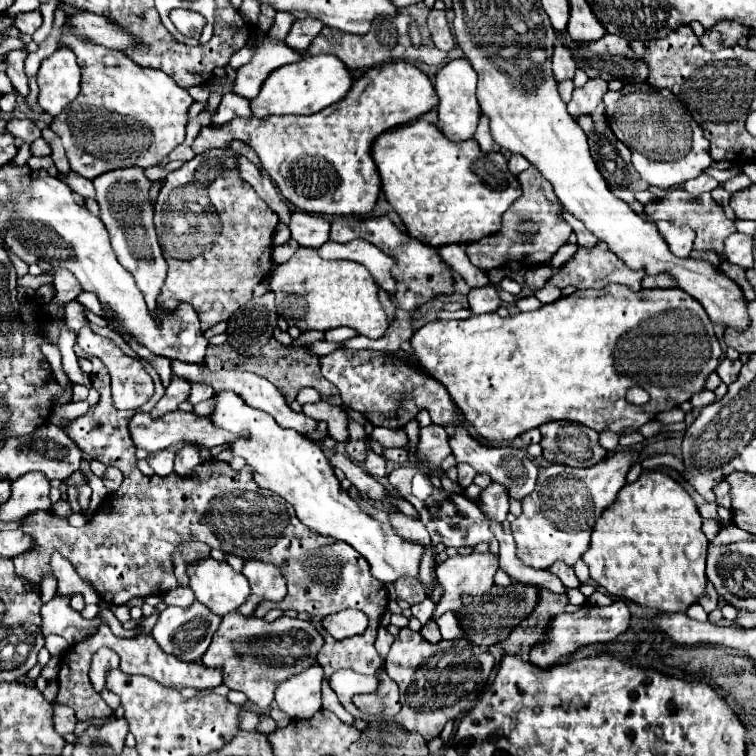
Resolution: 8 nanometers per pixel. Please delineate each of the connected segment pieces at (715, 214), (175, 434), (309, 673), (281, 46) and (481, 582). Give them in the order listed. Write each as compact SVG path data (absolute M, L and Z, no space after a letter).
M676 190L676 192L672 192L672 194L668 194L666 198L662 198L658 204L648 204L648 206L646 206L646 214L648 214L652 220L654 220L654 216L676 216L676 222L678 222L678 224L688 224L688 226L692 226L692 230L696 232L694 250L702 250L702 252L712 250L712 252L716 252L718 256L722 256L722 260L726 260L726 258L724 258L724 240L726 240L730 234L736 232L736 224L734 224L734 220L730 220L730 218L724 214L722 206L718 206L708 192L702 194L702 196L698 196L698 198L694 198L694 196L686 194L684 190Z
M138 412L130 418L130 436L134 440L134 446L136 448L142 448L146 452L156 452L156 450L162 450L162 448L168 448L176 442L198 442L206 448L212 448L212 446L220 446L220 444L226 444L230 440L234 440L236 436L232 432L226 432L226 430L220 430L216 428L210 418L196 418L192 412L168 412L164 414L162 418L154 420L150 414L146 412Z
M320 664L292 676L276 690L276 702L292 720L309 719L322 708Z
M262 40L258 46L254 58L240 66L236 70L236 80L232 84L232 94L240 94L242 98L256 98L262 82L268 78L268 74L284 64L298 62L304 54L298 54L296 50L290 50L284 42L276 40Z
M472 552L472 554L466 554L466 556L454 556L454 558L448 558L442 564L438 564L436 566L436 578L438 578L438 584L440 584L440 588L444 592L442 592L440 602L434 608L432 620L440 618L448 610L456 612L462 606L464 594L482 596L484 592L488 592L494 586L494 572L496 570L498 570L498 558L494 554L490 554L490 552L484 552L484 554Z

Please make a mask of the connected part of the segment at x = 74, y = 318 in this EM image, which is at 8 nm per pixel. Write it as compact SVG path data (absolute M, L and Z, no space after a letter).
M72 300L72 302L66 304L66 308L64 308L64 324L66 324L66 328L70 328L72 332L78 332L78 330L82 328L82 324L84 324L82 306L80 306L76 300Z

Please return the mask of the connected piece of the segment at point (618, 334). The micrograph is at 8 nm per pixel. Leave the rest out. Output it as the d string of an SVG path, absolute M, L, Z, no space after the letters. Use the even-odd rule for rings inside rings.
M612 284L606 286L602 290L576 290L570 296L562 296L552 304L544 304L540 310L534 312L520 312L520 314L512 314L512 316L498 316L498 314L484 314L484 316L472 316L468 320L434 320L424 324L422 328L418 328L414 332L414 336L410 338L410 346L412 352L386 352L388 358L400 358L412 366L416 366L420 372L424 372L426 376L438 380L440 384L446 386L448 394L452 396L452 400L456 402L456 406L460 408L460 412L464 414L464 418L476 428L476 432L488 440L488 442L502 442L502 440L514 440L516 436L520 436L526 430L538 428L540 424L552 422L552 420L570 420L570 422L578 422L584 424L596 432L602 430L612 430L616 434L622 434L624 428L640 428L642 424L654 420L656 414L670 410L686 400L692 398L692 394L704 390L704 382L706 378L716 370L718 366L718 358L722 356L722 348L718 344L718 338L714 334L714 326L712 320L708 318L706 310L700 306L700 302L696 302L696 298L692 298L690 294L686 294L680 288L674 290L638 290L632 292L626 286L620 284ZM632 386L642 386L648 394L650 394L650 402L636 406L630 404L626 400L626 392Z

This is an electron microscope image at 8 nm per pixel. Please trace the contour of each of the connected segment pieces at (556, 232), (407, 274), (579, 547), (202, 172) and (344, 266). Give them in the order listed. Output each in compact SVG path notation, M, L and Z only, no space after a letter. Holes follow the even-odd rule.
M534 166L526 168L518 176L518 182L522 186L522 198L516 202L514 208L510 208L504 214L502 228L488 238L466 244L466 254L468 254L470 262L484 272L488 272L492 268L502 268L510 260L516 260L522 266L542 264L544 260L550 260L550 256L562 244L566 244L568 236L572 234L570 224L566 224L560 216L560 206L558 206L558 200L556 200L554 192L552 192L552 184ZM524 220L534 222L538 228L520 228L520 222L524 222Z
M340 216L332 222L332 230L330 230L330 242L350 242L352 238L364 238L372 244L376 244L382 252L386 252L388 256L396 258L396 268L392 270L394 278L396 278L396 286L398 286L398 302L404 310L416 310L420 304L428 302L434 296L442 296L442 294L452 294L454 286L452 286L452 272L444 266L442 258L438 256L436 248L426 246L414 238L408 238L406 234L402 234L388 216L380 216L380 218L356 218L356 216Z
M616 452L612 456L606 456L592 468L570 468L564 464L552 464L546 470L540 468L534 492L522 500L522 514L512 522L518 558L526 566L540 570L548 568L556 560L562 560L570 566L576 564L576 560L590 546L594 522L616 500L620 488L626 482L628 468L636 460L636 452Z
M230 148L196 154L192 160L184 162L182 168L164 178L154 206L158 242L168 262L168 276L158 302L166 310L174 310L180 302L192 304L198 312L202 330L228 320L238 308L252 300L252 290L266 278L266 268L268 276L272 272L272 234L276 230L278 216L256 194L256 190L238 176L236 156L238 154Z
M298 248L296 254L284 262L278 264L276 270L270 276L270 290L276 294L276 310L278 316L282 316L290 326L298 326L302 332L304 330L320 330L326 332L330 328L338 326L350 326L358 334L368 336L368 338L382 338L388 330L388 316L382 308L382 302L378 300L378 286L372 274L348 260L324 260L318 256L318 250L308 250L308 248Z

